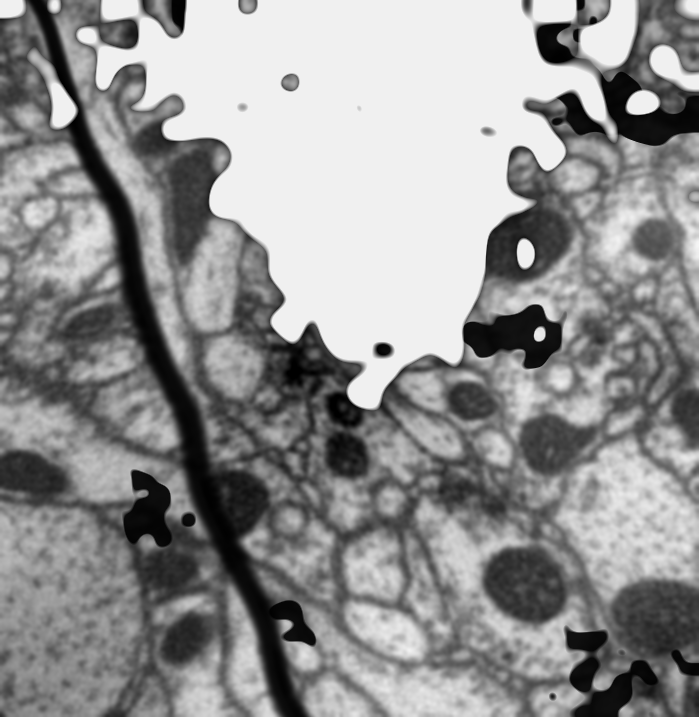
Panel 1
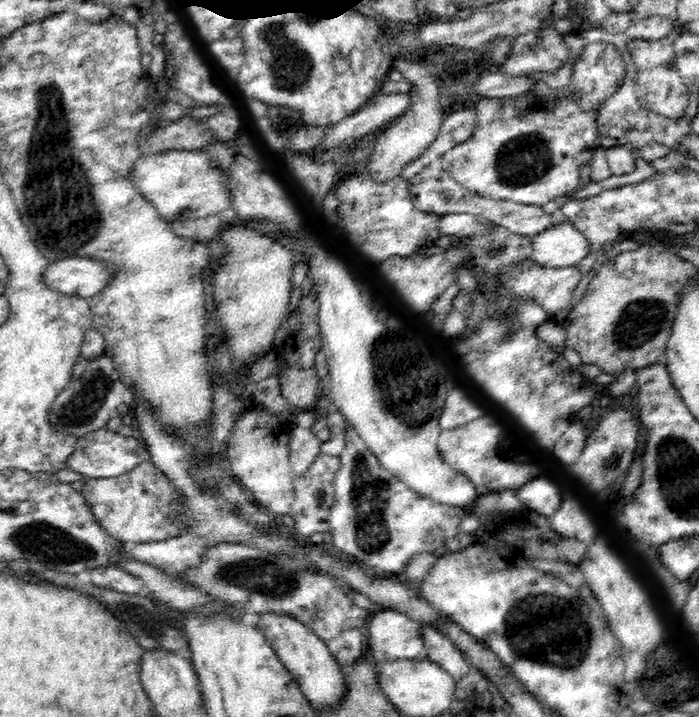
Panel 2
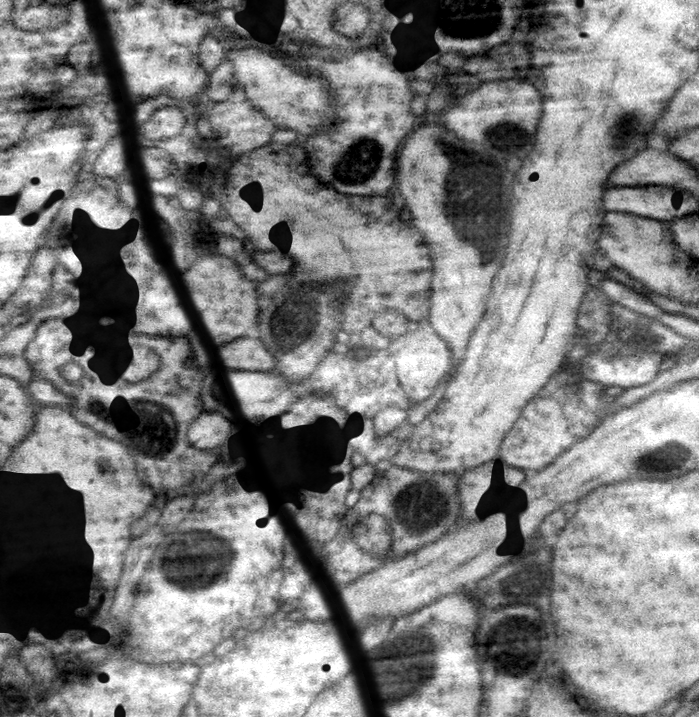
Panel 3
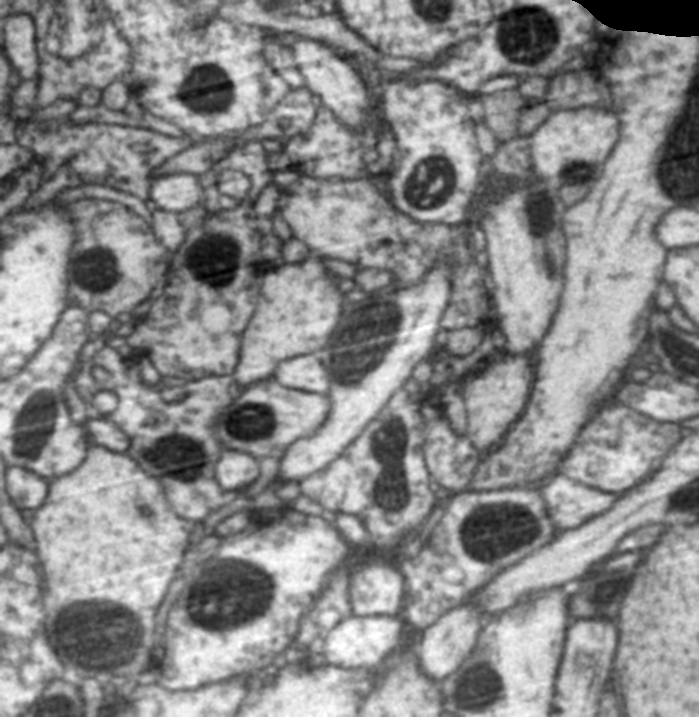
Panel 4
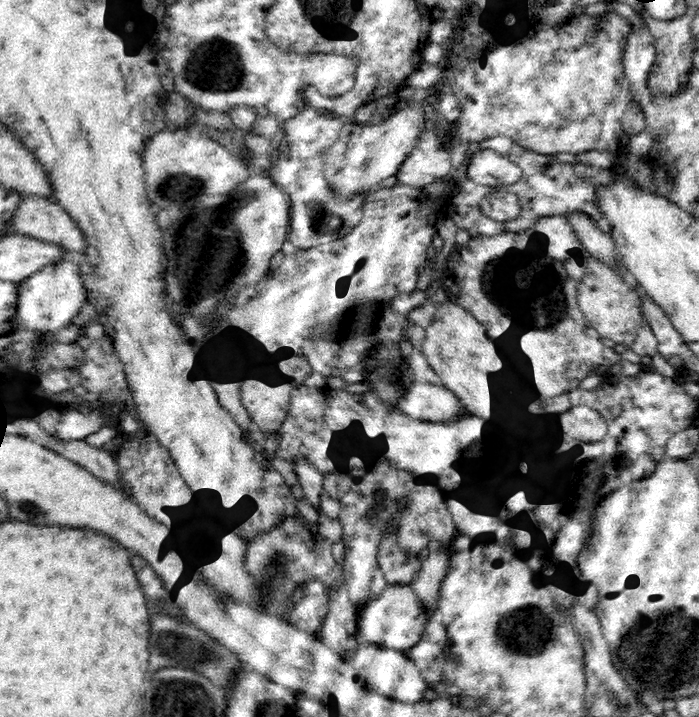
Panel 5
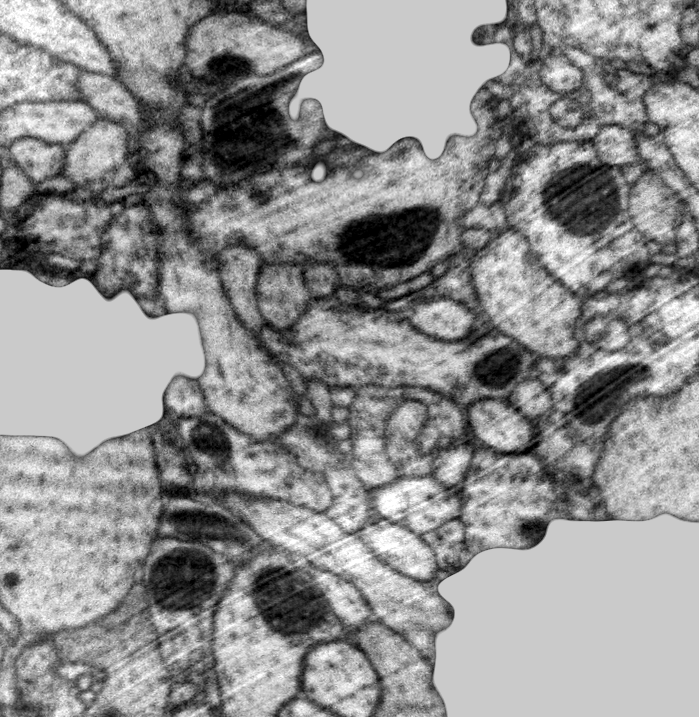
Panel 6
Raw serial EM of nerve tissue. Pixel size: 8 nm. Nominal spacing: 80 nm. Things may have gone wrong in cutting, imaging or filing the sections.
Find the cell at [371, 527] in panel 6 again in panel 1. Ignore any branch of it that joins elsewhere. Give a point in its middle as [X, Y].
[389, 632]

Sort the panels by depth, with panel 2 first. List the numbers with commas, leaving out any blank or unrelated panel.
2, 4, 1, 3, 5, 6

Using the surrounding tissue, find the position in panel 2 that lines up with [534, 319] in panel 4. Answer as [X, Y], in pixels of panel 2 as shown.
[233, 364]

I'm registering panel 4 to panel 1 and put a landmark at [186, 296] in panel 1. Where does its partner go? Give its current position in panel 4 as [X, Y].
[547, 319]

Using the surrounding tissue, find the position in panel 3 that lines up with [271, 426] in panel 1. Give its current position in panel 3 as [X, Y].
[388, 439]

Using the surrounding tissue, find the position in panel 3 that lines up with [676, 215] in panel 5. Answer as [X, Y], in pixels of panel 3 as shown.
[22, 141]

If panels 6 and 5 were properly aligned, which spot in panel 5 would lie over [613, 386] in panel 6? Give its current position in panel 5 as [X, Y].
[593, 472]

